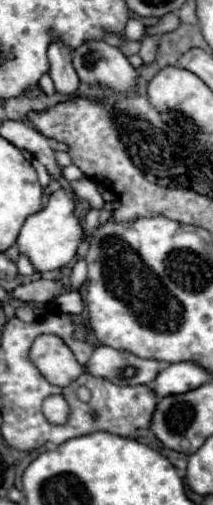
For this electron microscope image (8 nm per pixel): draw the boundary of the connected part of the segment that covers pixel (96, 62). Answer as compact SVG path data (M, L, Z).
M88 40L72 50L74 70L88 84L106 84L114 92L128 92L136 86L136 70L120 48L104 40Z

